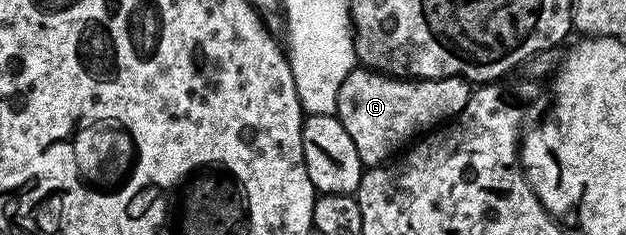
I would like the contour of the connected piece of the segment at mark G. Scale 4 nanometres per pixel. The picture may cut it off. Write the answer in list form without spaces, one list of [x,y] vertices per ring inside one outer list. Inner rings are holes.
[[[354,69],[342,81],[342,89],[338,89],[335,116],[342,129],[350,133],[350,141],[354,141],[354,149],[358,149],[365,168],[379,167],[421,133],[455,119],[472,92],[469,80],[459,75],[445,79],[397,79],[367,69]]]

